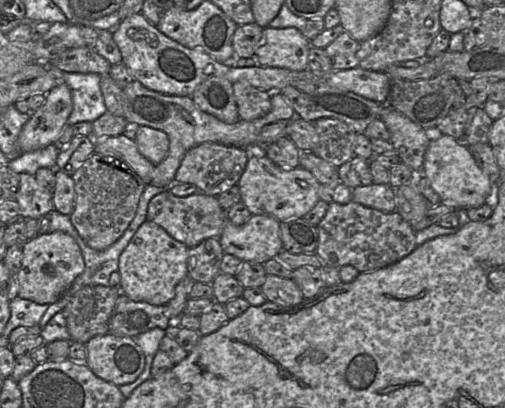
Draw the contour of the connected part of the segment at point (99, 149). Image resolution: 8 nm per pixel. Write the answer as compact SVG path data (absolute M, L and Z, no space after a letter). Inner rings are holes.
M123 134L98 139L95 140L95 152L123 161L142 178L146 185L151 184L155 165L139 152L134 140Z

